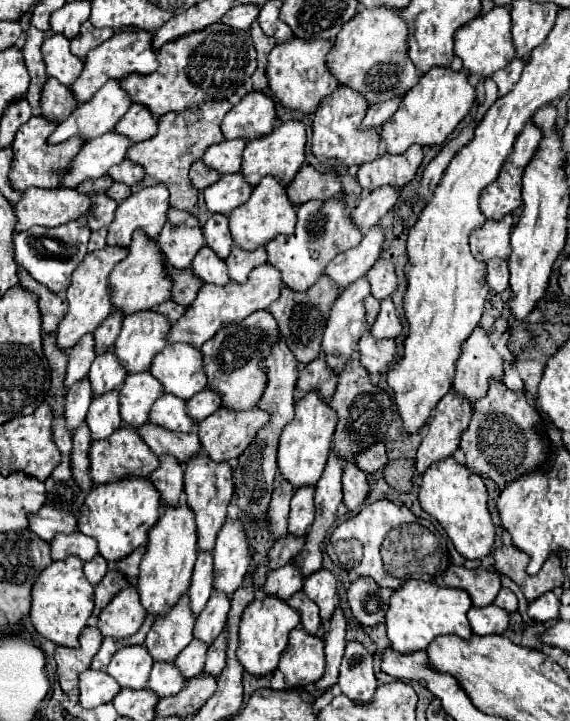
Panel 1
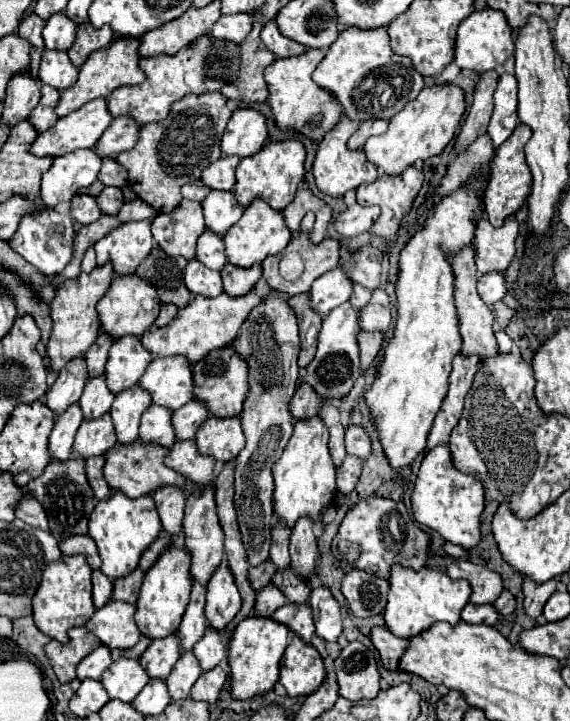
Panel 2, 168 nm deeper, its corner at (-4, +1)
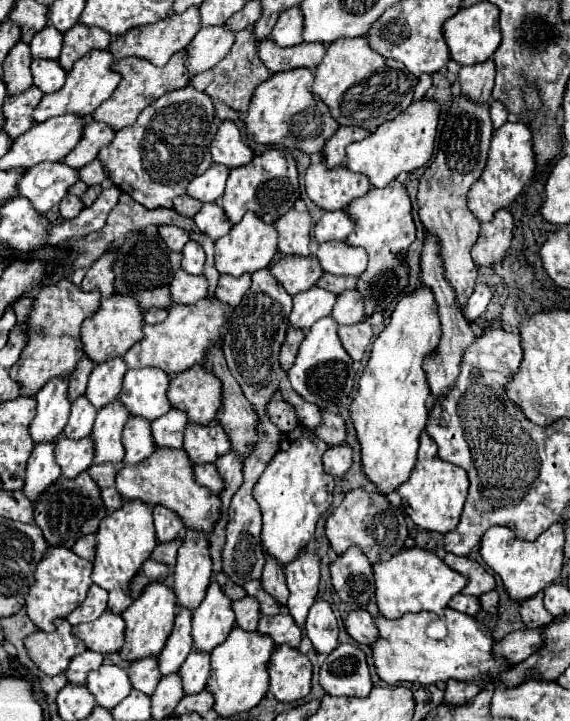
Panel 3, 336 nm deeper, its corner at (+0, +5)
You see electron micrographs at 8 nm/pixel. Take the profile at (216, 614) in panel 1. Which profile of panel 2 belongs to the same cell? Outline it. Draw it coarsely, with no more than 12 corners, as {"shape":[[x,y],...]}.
{"shape":[[206,629],[194,647],[202,671],[226,659],[220,633]]}

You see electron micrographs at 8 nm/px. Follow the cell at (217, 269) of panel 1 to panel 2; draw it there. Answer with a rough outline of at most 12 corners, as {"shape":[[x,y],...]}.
{"shape":[[190,261],[184,283],[192,295],[218,297],[218,271]]}

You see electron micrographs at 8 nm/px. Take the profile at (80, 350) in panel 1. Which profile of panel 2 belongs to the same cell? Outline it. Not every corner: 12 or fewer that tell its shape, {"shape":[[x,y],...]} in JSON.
{"shape":[[76,357],[46,391],[46,405],[60,415],[78,403],[88,379]]}

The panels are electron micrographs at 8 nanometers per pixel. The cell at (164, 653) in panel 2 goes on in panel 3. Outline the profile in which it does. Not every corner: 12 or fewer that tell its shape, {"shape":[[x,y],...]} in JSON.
{"shape":[[156,657],[128,667],[132,687],[152,695],[158,681]]}

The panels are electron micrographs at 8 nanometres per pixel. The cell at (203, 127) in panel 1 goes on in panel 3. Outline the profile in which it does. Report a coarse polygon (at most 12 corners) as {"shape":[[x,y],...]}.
{"shape":[[212,99],[148,105],[98,159],[146,209],[210,167]]}

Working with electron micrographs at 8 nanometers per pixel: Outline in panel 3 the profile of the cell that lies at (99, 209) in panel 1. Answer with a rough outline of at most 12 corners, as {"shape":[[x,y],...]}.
{"shape":[[66,195],[60,201],[60,215],[74,219],[84,209],[76,195]]}

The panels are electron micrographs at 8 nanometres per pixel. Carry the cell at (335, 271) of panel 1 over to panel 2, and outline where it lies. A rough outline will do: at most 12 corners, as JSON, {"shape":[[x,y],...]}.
{"shape":[[340,267],[314,281],[310,309],[326,317],[346,303],[352,281]]}

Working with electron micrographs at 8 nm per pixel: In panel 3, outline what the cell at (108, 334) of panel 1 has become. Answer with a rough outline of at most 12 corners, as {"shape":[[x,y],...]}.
{"shape":[[82,357],[70,379],[70,399],[86,391],[94,369],[90,357]]}

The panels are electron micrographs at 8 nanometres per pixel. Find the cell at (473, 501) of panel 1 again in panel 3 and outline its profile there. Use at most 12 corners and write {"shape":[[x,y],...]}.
{"shape":[[428,433],[398,487],[418,529],[456,529],[468,497],[462,467]]}

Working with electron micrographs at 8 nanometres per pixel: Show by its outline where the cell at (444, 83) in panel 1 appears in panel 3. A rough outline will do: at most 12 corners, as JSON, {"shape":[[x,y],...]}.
{"shape":[[418,99],[350,143],[346,167],[386,187],[434,153],[440,103]]}

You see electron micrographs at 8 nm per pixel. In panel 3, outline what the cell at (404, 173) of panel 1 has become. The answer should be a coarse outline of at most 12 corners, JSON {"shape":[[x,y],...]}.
{"shape":[[398,179],[350,203],[348,243],[364,247],[358,279],[366,313],[408,289],[396,255],[416,237]]}

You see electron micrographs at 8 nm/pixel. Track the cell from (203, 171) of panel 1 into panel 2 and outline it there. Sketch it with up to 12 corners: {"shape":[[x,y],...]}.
{"shape":[[200,181],[182,187],[184,199],[202,203],[210,191]]}

